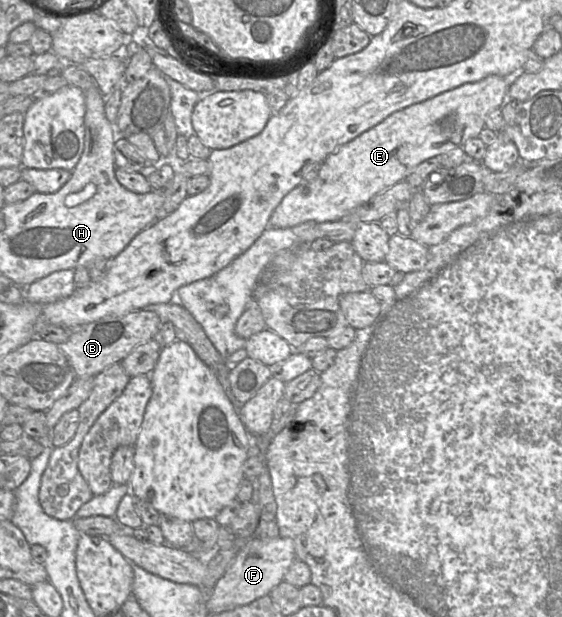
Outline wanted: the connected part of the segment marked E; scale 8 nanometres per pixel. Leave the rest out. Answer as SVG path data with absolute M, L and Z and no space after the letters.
M489 75L393 112L329 154L314 180L302 182L284 196L273 211L268 227L284 229L308 221L346 219L358 206L406 180L423 161L463 147L467 140L477 138L485 128L487 115L501 109L510 99L508 87L504 77Z

